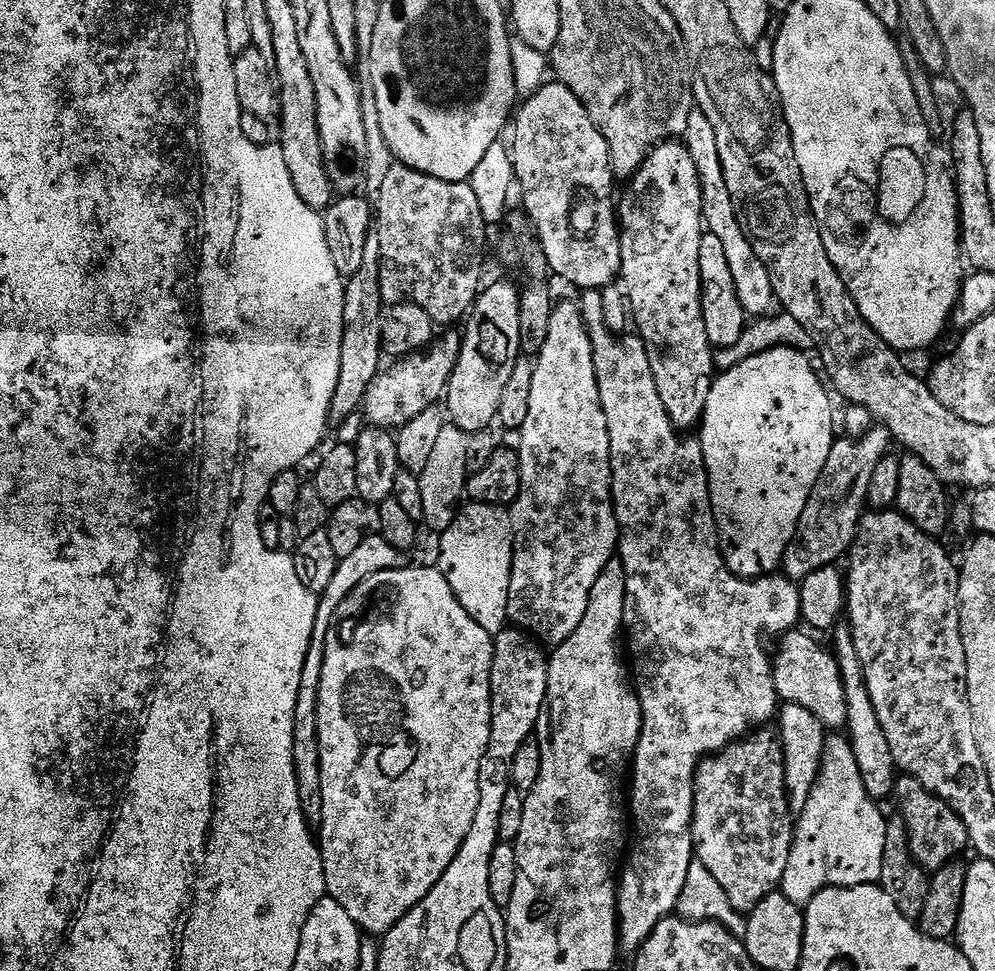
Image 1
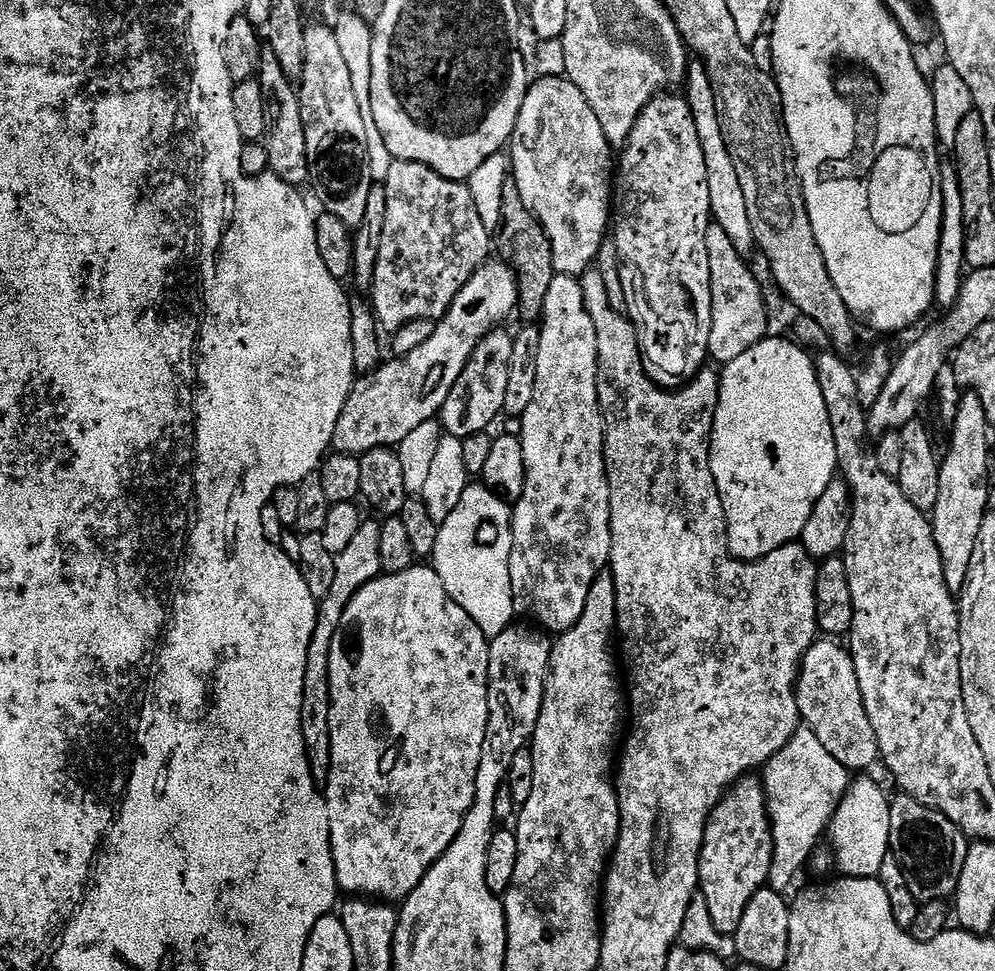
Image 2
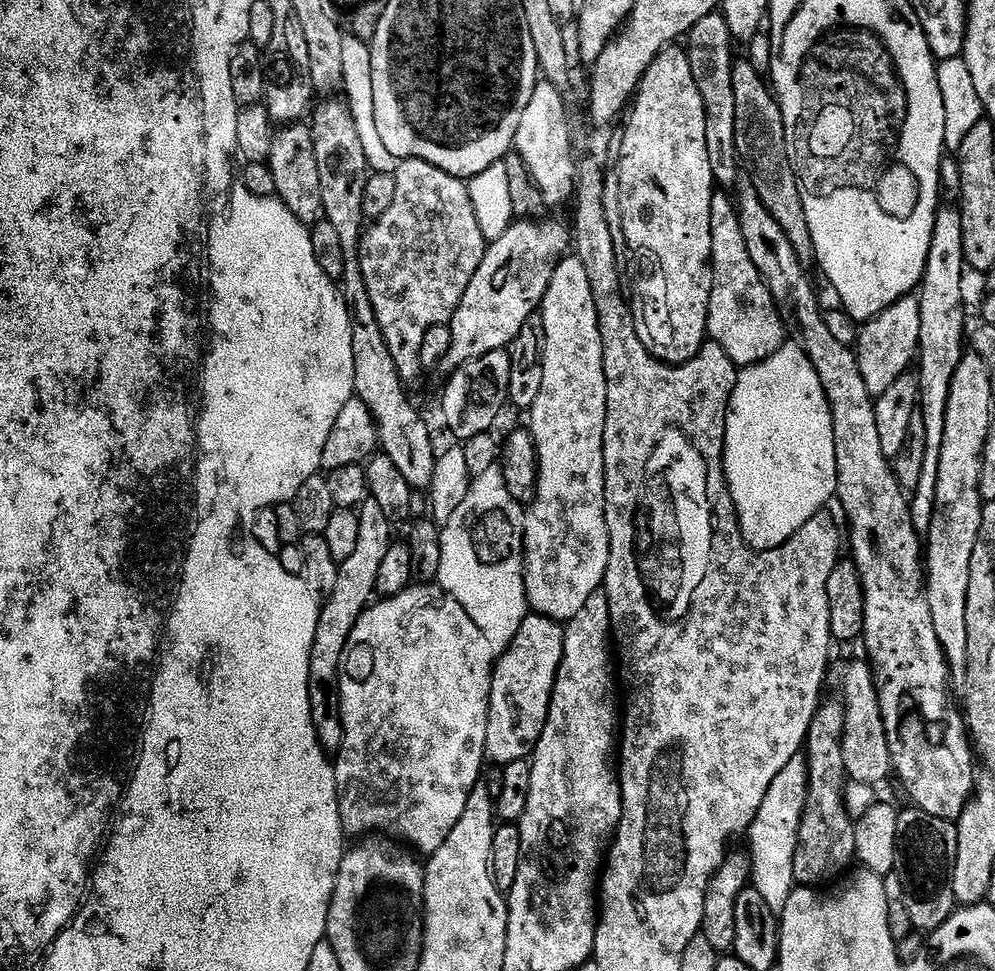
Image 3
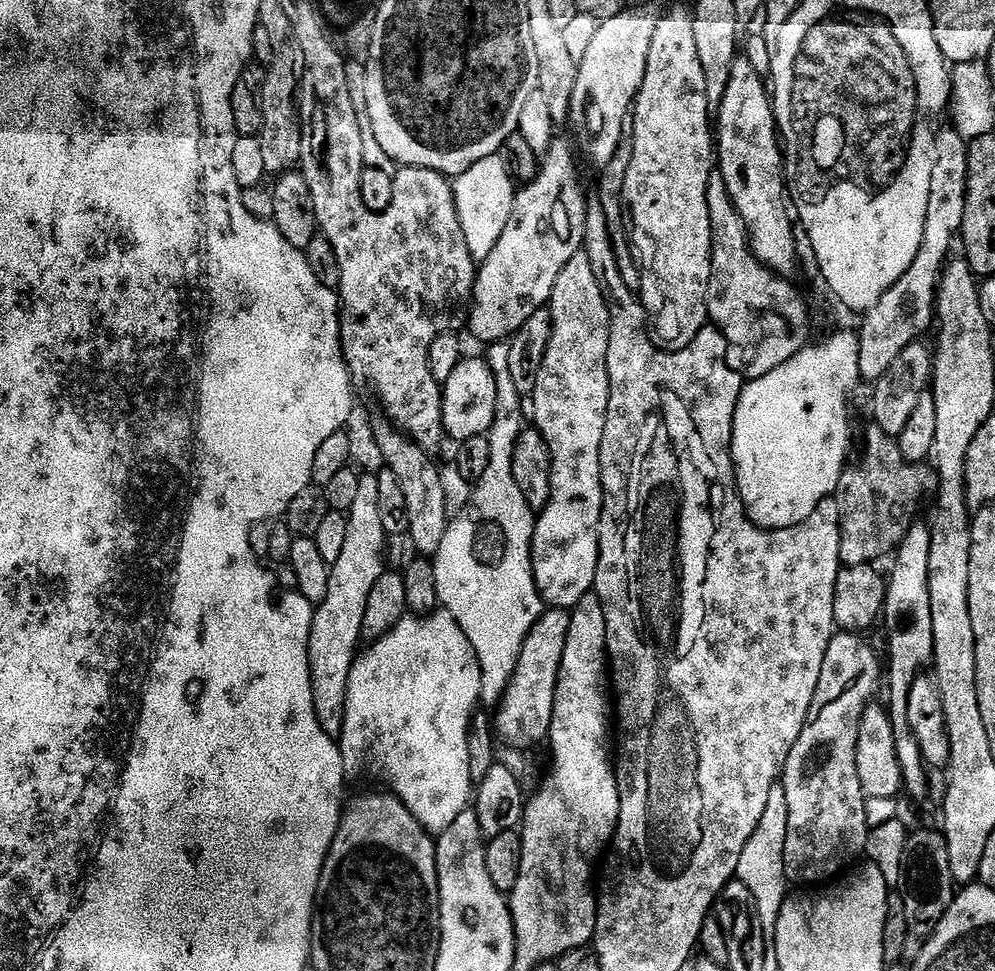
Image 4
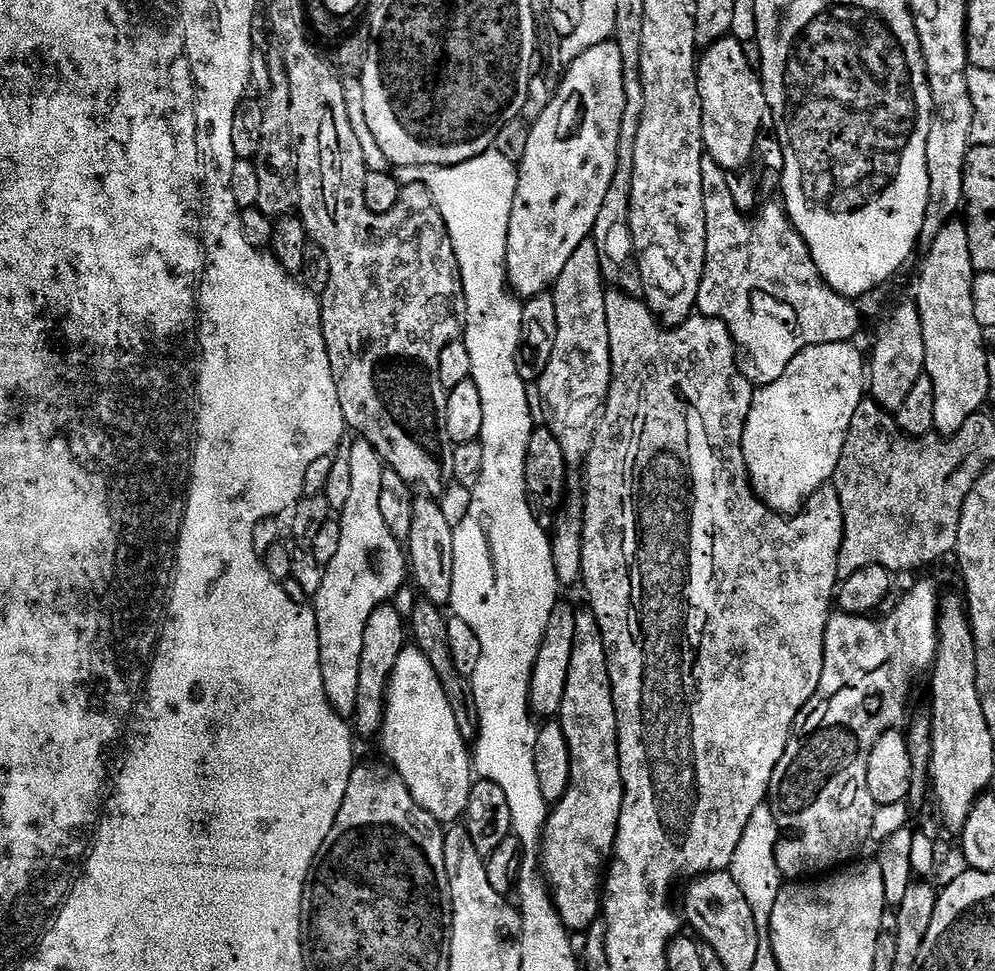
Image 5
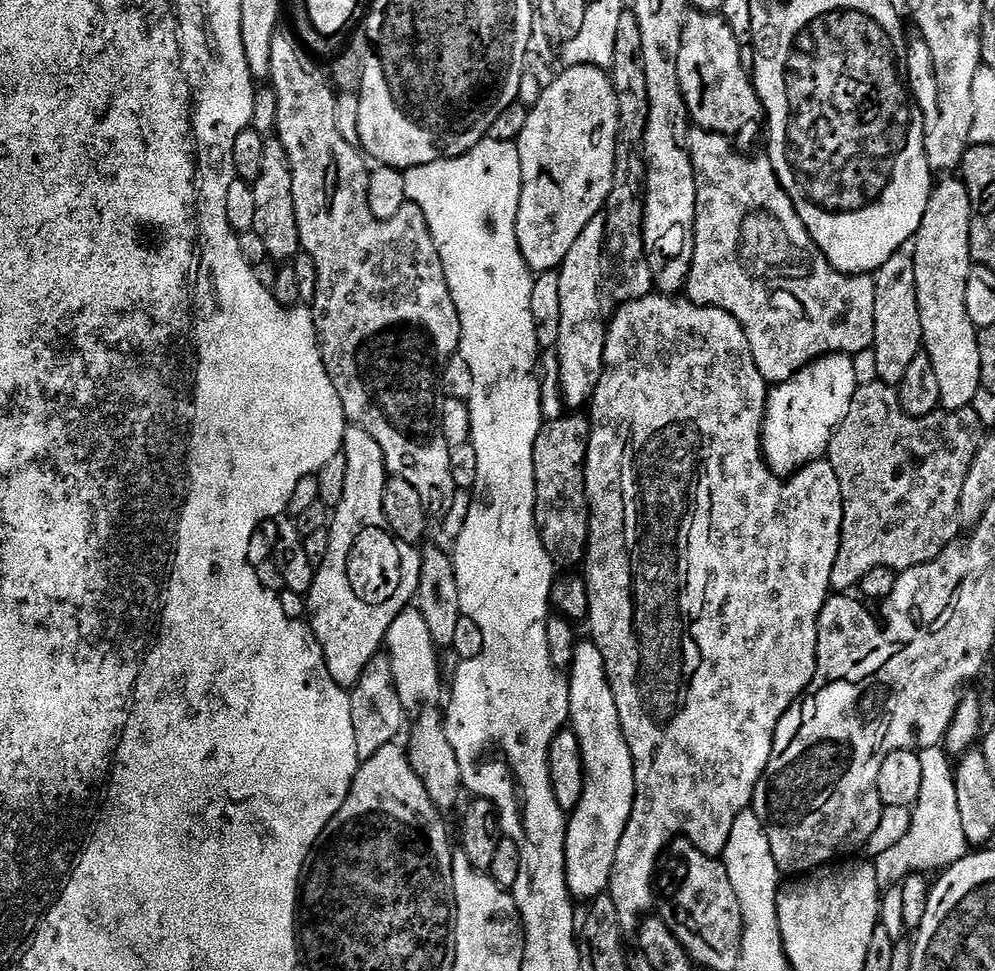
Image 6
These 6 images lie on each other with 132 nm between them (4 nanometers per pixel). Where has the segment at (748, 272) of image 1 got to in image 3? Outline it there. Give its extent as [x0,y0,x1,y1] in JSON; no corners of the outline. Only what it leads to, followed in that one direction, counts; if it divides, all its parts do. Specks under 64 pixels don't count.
[686,11,742,189]

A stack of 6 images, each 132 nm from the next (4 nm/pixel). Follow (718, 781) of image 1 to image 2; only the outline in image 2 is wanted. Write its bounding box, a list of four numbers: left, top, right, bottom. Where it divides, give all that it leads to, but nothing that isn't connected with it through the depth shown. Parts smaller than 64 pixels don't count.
[698,774,774,937]

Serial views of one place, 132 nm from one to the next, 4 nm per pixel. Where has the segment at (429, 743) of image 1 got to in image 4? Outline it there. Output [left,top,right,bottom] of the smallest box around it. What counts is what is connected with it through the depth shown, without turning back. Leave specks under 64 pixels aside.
[338,610,482,834]

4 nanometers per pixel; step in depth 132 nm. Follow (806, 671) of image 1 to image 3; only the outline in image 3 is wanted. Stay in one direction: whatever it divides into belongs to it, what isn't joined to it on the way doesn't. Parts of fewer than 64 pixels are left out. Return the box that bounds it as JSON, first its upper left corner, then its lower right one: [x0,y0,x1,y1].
[831,659,893,786]

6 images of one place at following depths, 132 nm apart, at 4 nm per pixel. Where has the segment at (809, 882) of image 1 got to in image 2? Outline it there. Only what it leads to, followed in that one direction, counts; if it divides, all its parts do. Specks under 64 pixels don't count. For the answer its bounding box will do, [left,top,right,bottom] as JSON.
[827,774,890,877]

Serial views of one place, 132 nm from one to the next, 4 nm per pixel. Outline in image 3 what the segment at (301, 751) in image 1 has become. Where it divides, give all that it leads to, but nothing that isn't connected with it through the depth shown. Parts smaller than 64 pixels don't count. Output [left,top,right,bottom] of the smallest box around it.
[308,498,394,754]

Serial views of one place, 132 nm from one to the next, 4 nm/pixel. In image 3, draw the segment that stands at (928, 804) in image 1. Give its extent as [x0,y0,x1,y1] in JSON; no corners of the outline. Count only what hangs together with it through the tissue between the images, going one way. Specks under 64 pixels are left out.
[895,806,958,934]

